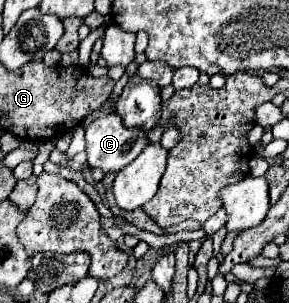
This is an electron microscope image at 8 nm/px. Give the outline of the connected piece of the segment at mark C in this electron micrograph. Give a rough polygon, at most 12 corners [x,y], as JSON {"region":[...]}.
{"region":[[116,113],[86,127],[88,165],[120,171],[148,145]]}

